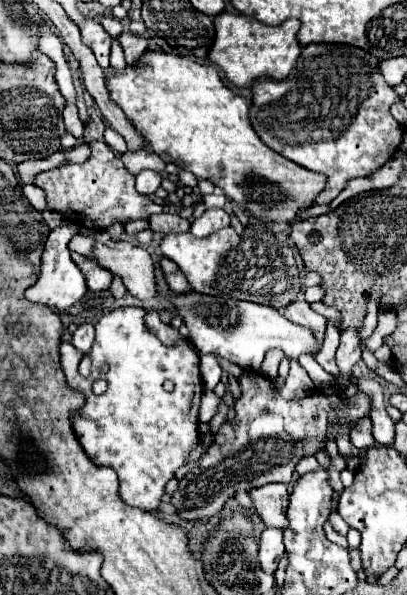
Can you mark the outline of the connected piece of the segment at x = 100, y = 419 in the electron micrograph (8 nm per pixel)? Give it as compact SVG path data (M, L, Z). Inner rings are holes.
M124 306L104 314L96 324L96 340L88 352L92 360L90 378L82 378L78 374L78 364L84 358L84 354L78 348L74 348L70 342L62 342L60 356L62 356L62 370L66 374L68 386L86 394L86 406L74 414L74 432L78 434L82 448L86 450L92 462L98 462L116 470L120 480L120 496L126 504L138 506L148 512L158 510L162 496L166 492L168 480L174 478L176 470L186 464L186 458L198 446L198 440L200 440L198 414L200 414L200 402L204 394L204 382L198 370L198 352L186 338L178 338L176 344L172 346L162 344L154 334L146 330L144 308ZM104 364L110 364L108 372L102 372ZM98 378L104 378L108 382L108 390L100 396L92 392L92 382ZM166 380L174 382L174 392L166 392L162 388Z

